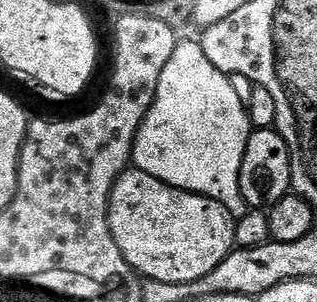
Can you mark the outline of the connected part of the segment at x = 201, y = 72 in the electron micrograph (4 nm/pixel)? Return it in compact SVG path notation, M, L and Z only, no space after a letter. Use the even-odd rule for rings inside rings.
M178 41L175 52L171 52L171 60L167 60L167 68L163 68L163 76L159 76L155 100L133 141L131 162L136 169L147 172L147 176L163 180L163 184L185 190L188 194L202 194L223 204L234 219L239 219L247 209L239 188L239 168L243 164L251 125L248 109L239 100L229 77L207 60L207 52L203 52L200 41Z

